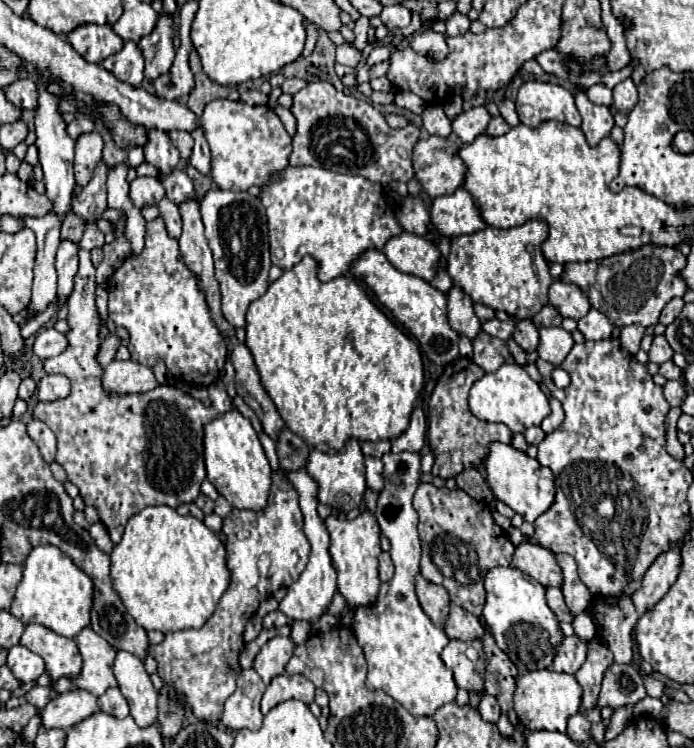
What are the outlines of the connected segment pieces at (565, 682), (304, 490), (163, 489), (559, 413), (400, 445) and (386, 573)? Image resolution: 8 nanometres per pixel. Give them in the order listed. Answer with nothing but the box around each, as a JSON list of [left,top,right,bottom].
[[514,670,582,732],[280,470,336,622],[34,250,224,544],[542,398,564,434],[392,408,426,452],[380,552,394,582]]

